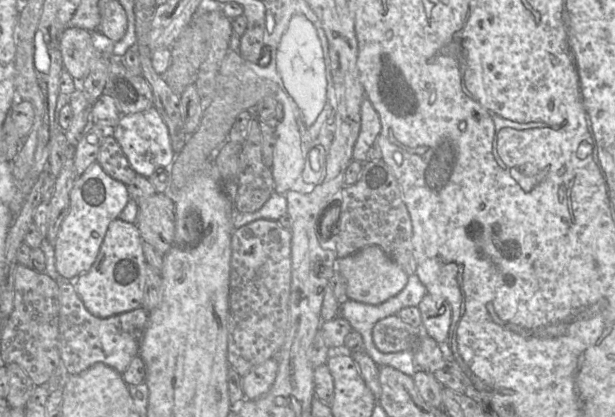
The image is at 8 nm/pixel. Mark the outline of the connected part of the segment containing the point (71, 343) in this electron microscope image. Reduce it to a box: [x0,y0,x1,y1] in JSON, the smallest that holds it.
[58,281,149,375]

